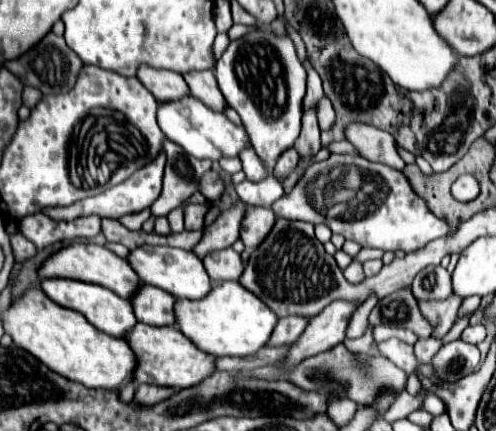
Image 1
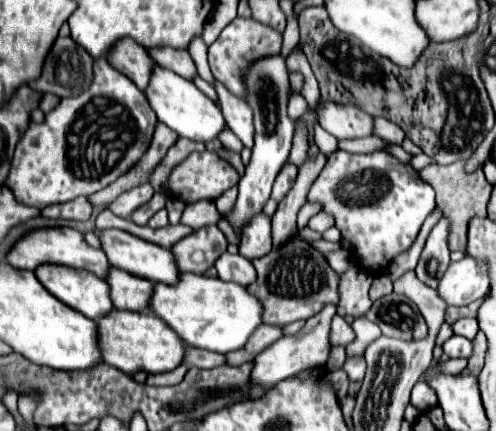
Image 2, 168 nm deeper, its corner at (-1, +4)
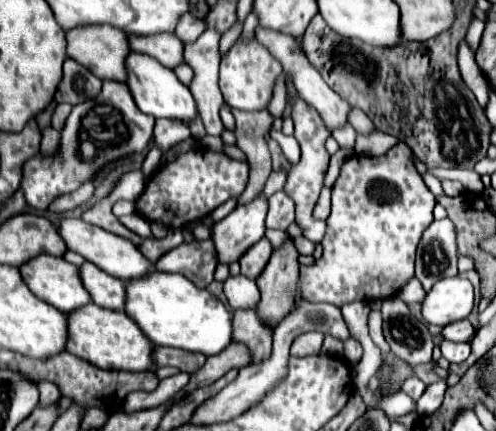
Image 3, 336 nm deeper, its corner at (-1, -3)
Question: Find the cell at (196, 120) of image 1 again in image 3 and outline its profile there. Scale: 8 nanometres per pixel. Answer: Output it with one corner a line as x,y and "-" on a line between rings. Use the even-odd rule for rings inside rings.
129,53
129,59
125,61
127,71
129,71
129,79
127,85
133,93
133,99
137,103
137,107
151,115
151,117
165,117
165,119
175,119
175,121
183,121
183,123
191,123
197,119
197,103
189,91
189,87
185,87
177,75
173,71
169,71
167,67
161,67
161,63
157,63
155,59
149,59
149,55
137,55
137,53

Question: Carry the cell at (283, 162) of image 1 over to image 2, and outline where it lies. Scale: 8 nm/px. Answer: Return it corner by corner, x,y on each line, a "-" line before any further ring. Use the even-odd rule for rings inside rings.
285,164
283,170
279,172
275,184
273,184
273,194
271,194
271,198
273,198
275,202
281,202
281,200
285,198
285,194
289,192
289,188
293,186
295,178
297,178
297,168

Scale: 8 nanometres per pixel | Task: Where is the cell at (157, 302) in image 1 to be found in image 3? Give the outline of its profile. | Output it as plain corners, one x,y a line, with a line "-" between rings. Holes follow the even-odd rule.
85,261
81,265
81,279
85,283
85,289
89,291
93,303
97,303
103,309
123,311
127,303
127,291
125,283
113,275
107,275
97,265

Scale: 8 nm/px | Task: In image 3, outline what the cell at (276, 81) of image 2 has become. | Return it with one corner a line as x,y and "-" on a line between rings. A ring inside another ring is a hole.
261,191
253,201
237,205
225,219
213,225
213,243
219,263
237,261
265,233
267,197

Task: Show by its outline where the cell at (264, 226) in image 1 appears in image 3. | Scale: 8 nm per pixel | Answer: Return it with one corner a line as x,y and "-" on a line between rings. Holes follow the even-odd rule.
267,237
259,239
259,241
257,241
253,247
249,247
249,249
243,253
243,257
239,259
239,263
241,263
241,273
243,273
245,277
255,279
255,277
263,271
265,263
269,261
271,251
273,251
273,247
271,247
269,239
267,239

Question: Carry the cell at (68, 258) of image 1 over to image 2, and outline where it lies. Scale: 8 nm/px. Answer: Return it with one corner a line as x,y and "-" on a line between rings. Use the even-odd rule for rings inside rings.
57,226
57,228
37,228
21,236
13,248
7,252
7,262
13,268
19,270
35,270
41,264
63,264
63,266
73,266
73,268
85,268
89,272
95,272
99,278
107,276
107,268
111,264
107,262
107,256
99,252
99,248
91,248
85,244
83,234
67,228
67,226

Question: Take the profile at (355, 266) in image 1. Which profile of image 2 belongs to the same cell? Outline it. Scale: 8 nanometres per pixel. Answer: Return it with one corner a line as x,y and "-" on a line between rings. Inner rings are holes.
351,266
343,276
339,284
339,302
337,302
337,314
341,316
365,316
371,308
371,300
367,296
367,290
371,286
371,276
363,272
359,266

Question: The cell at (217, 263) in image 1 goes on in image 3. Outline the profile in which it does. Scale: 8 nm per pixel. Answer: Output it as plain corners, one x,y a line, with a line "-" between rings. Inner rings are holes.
229,275
223,283
223,291
231,309
239,309
239,307
247,309
259,303
259,287
253,279
245,275

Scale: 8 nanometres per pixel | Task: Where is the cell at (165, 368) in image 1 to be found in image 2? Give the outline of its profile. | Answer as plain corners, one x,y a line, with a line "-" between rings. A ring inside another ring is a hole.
117,308
107,312
107,316
97,322
97,342
101,346
103,362
127,374
135,374
139,370
149,374
169,372
181,364
181,352
185,352
181,338
155,314
125,312

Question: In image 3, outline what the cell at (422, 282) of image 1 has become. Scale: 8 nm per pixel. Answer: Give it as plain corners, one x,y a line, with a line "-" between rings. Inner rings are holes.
449,219
433,221
423,233
417,249
415,277
429,291
439,279
457,275
457,245
455,227

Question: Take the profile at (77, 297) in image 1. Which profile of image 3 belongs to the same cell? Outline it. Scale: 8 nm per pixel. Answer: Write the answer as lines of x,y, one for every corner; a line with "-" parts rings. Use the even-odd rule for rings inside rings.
39,255
31,261
27,261
23,267
19,267
27,287
45,303
51,303
53,307
57,307
59,311
63,311
65,315
69,315
71,311
77,311
79,307
85,307
91,303
91,295
87,293
87,289
81,283
81,273
79,267
67,263
61,257
53,257
53,255

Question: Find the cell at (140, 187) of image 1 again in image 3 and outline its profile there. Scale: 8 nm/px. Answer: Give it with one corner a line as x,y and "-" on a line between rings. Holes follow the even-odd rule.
157,119
155,129
153,129
153,143
159,147
163,153
167,153
171,147
179,145
181,141
189,139
189,127
181,121
171,121
171,119

